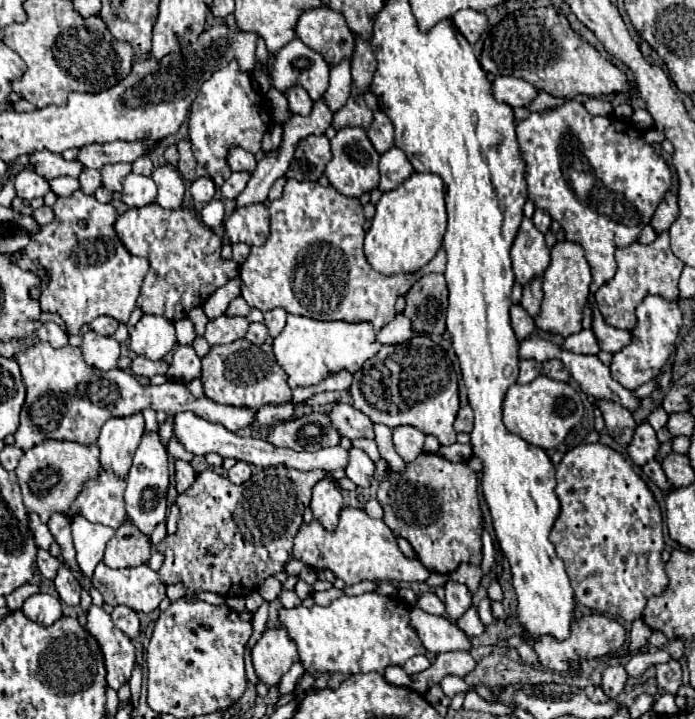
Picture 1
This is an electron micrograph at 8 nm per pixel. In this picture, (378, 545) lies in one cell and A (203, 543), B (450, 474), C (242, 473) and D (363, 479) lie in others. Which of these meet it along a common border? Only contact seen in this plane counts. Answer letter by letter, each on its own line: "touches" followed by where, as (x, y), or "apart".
A: touches (293, 539)
B: touches (389, 528)
C: apart
D: apart

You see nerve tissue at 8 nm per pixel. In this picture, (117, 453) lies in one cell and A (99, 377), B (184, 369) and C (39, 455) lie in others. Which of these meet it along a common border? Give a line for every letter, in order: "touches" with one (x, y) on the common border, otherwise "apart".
A: touches (114, 415)
B: apart
C: touches (99, 455)

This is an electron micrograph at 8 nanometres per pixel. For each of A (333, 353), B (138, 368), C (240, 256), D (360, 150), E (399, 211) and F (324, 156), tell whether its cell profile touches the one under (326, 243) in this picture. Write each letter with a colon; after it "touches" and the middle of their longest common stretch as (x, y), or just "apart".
A: touches (335, 319)
B: apart
C: touches (247, 256)
D: touches (341, 192)
E: touches (395, 273)
F: touches (302, 180)

